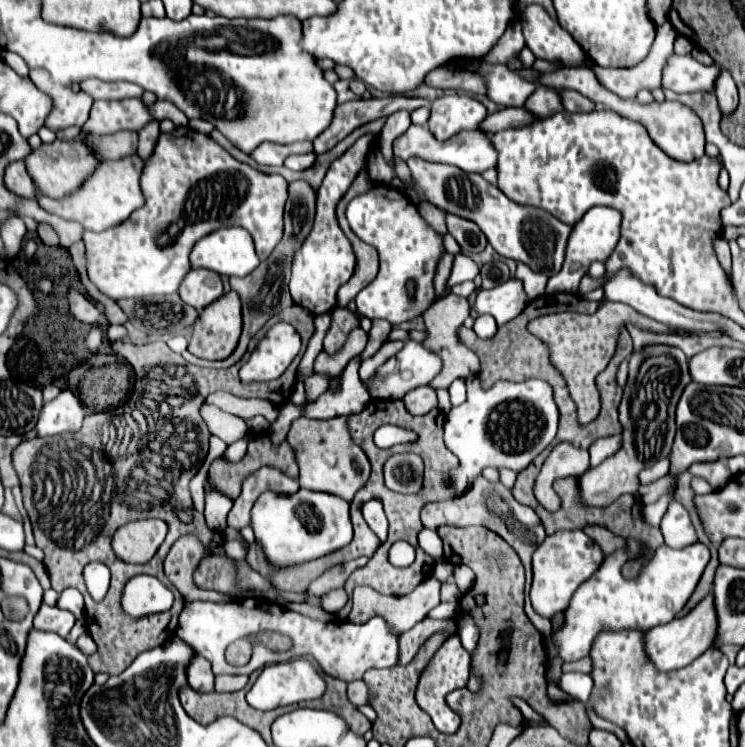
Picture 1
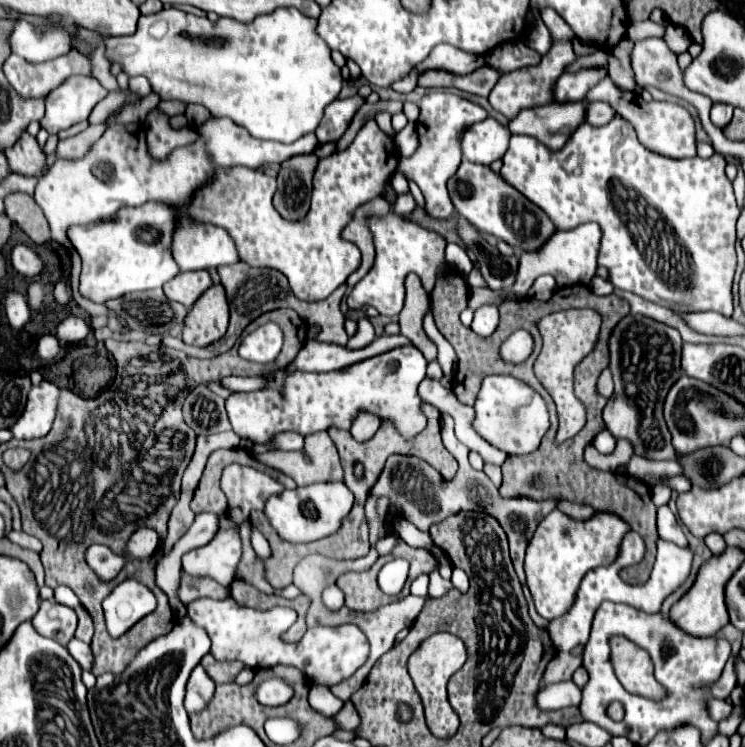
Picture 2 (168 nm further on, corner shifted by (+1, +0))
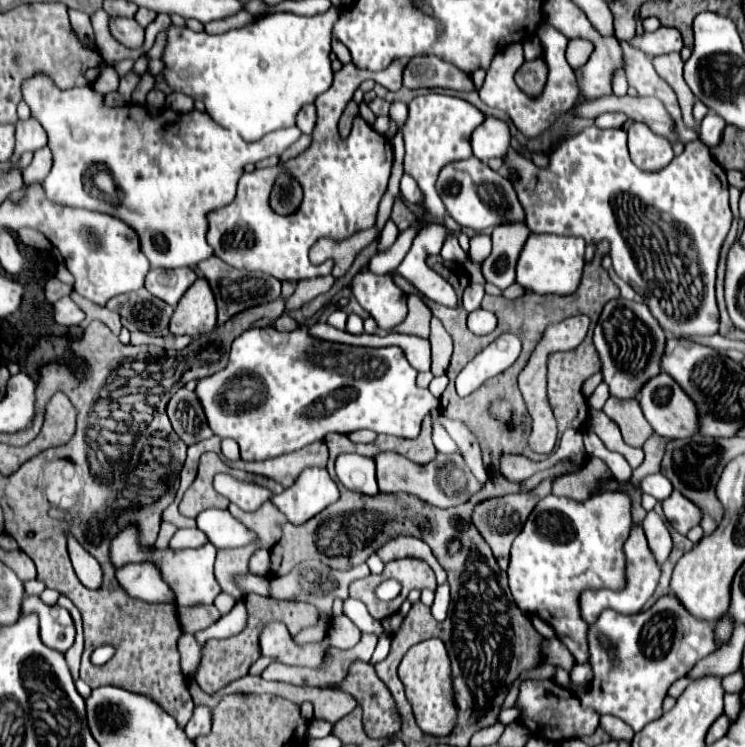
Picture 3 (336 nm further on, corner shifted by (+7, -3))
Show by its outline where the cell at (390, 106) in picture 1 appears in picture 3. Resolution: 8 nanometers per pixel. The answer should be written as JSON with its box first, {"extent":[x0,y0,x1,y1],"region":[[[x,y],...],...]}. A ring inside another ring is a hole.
{"extent":[295,105,315,135],"region":[[[313,105],[301,107],[301,111],[299,111],[297,117],[295,117],[295,123],[297,123],[297,127],[301,129],[301,133],[311,135],[311,131],[313,131],[313,127],[315,127],[315,107],[313,107]]]}

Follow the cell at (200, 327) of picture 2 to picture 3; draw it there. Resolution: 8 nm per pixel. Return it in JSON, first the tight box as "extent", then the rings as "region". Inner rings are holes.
{"extent":[169,277,217,335],"region":[[[199,277],[181,297],[169,323],[173,335],[201,335],[217,325],[217,307],[207,279]]]}

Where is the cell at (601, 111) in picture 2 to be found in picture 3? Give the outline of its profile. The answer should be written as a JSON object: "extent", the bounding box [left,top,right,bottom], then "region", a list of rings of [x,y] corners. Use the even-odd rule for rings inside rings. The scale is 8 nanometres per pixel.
{"extent":[595,113,629,129],"region":[[[603,113],[595,119],[595,125],[605,129],[605,127],[623,127],[629,121],[625,113]]]}

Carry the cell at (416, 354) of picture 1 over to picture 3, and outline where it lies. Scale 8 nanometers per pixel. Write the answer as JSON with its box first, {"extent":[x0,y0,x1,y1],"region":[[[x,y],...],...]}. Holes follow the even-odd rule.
{"extent":[195,327,439,461],"region":[[[251,327],[233,339],[227,367],[211,377],[199,379],[195,393],[203,405],[211,431],[221,439],[225,437],[235,439],[241,449],[241,459],[261,461],[297,451],[315,441],[323,441],[327,433],[353,433],[357,429],[371,429],[375,433],[395,437],[407,437],[407,439],[417,437],[423,417],[433,407],[437,407],[439,401],[427,389],[419,389],[415,377],[417,377],[415,369],[409,365],[405,353],[399,347],[373,349],[373,347],[329,343],[313,337],[307,327],[297,327],[295,331],[287,333],[279,333],[273,327],[263,329]],[[263,369],[267,371],[265,389],[261,383],[259,393],[241,395],[243,399],[237,399],[235,403],[227,403],[227,399],[223,399],[225,387],[231,383],[233,377],[239,377],[235,383],[237,391],[239,389],[249,391],[249,387],[259,383]]]}

